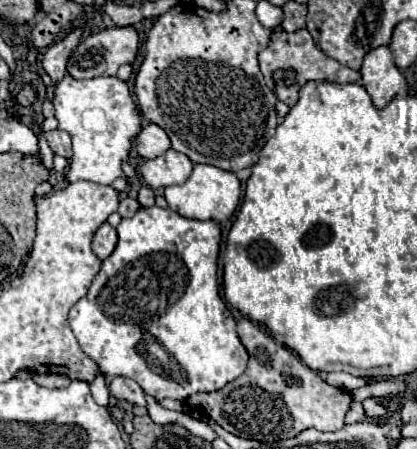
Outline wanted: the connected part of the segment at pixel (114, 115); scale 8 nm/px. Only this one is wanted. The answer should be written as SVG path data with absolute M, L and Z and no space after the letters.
M68 74L58 82L56 86L56 98L54 98L54 116L58 120L58 130L64 130L72 138L74 156L70 160L66 180L88 180L96 184L112 184L116 178L122 178L122 162L128 158L132 140L140 132L140 114L134 106L134 100L130 98L128 84L118 78L92 78L92 80L74 80Z

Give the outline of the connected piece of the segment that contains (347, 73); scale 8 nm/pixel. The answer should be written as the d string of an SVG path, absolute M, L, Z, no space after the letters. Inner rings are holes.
M306 28L298 30L294 34L288 34L284 30L274 30L270 36L270 44L258 54L258 62L260 62L260 70L262 70L270 90L276 94L278 100L288 104L290 108L298 102L298 92L308 80L320 80L320 82L326 80L326 82L338 82L338 84L348 84L348 82L360 84L360 72L350 70L348 66L342 66L334 58L328 58L326 54L322 54L316 48L316 44L314 44L314 40Z

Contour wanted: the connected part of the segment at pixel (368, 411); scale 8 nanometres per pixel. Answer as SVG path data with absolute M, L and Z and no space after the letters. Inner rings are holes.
M374 398L364 400L362 406L364 406L366 418L370 418L370 420L374 420L374 422L380 420L380 418L386 418L386 414L388 414L388 410L386 410L382 404L378 404Z

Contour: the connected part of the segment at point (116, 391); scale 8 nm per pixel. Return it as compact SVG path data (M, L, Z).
M120 376L114 378L110 382L110 396L134 406L146 406L144 390L132 378L120 378Z

